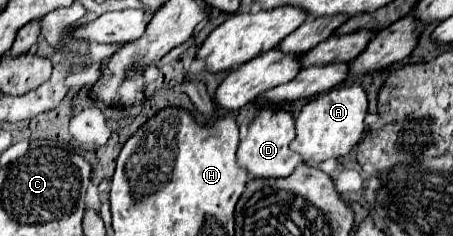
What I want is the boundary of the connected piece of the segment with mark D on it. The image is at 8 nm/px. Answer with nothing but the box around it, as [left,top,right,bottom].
[237,106,301,178]

